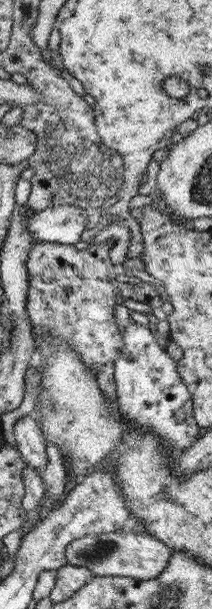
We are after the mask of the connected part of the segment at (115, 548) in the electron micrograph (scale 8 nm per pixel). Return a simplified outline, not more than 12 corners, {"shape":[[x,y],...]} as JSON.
{"shape":[[148,533],[88,534],[65,548],[95,575],[154,580],[173,550]]}

